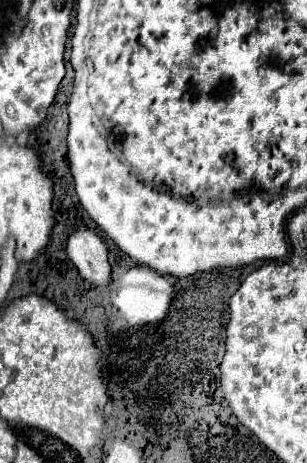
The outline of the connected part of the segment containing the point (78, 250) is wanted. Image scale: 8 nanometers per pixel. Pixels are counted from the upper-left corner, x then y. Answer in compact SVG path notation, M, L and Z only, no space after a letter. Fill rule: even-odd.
M92 229L72 231L66 241L66 255L86 281L94 285L110 283L110 265L106 257L108 249L96 231Z

